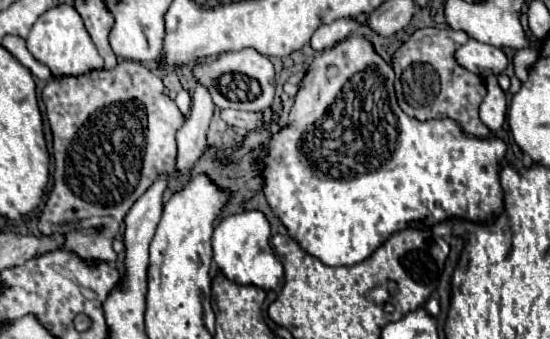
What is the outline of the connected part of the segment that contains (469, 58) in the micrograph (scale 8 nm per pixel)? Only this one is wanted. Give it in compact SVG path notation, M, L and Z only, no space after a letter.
M469 39L465 45L461 45L453 57L461 67L465 67L467 71L481 75L481 77L487 77L489 73L499 75L509 65L509 61L501 49L479 43L475 39Z

